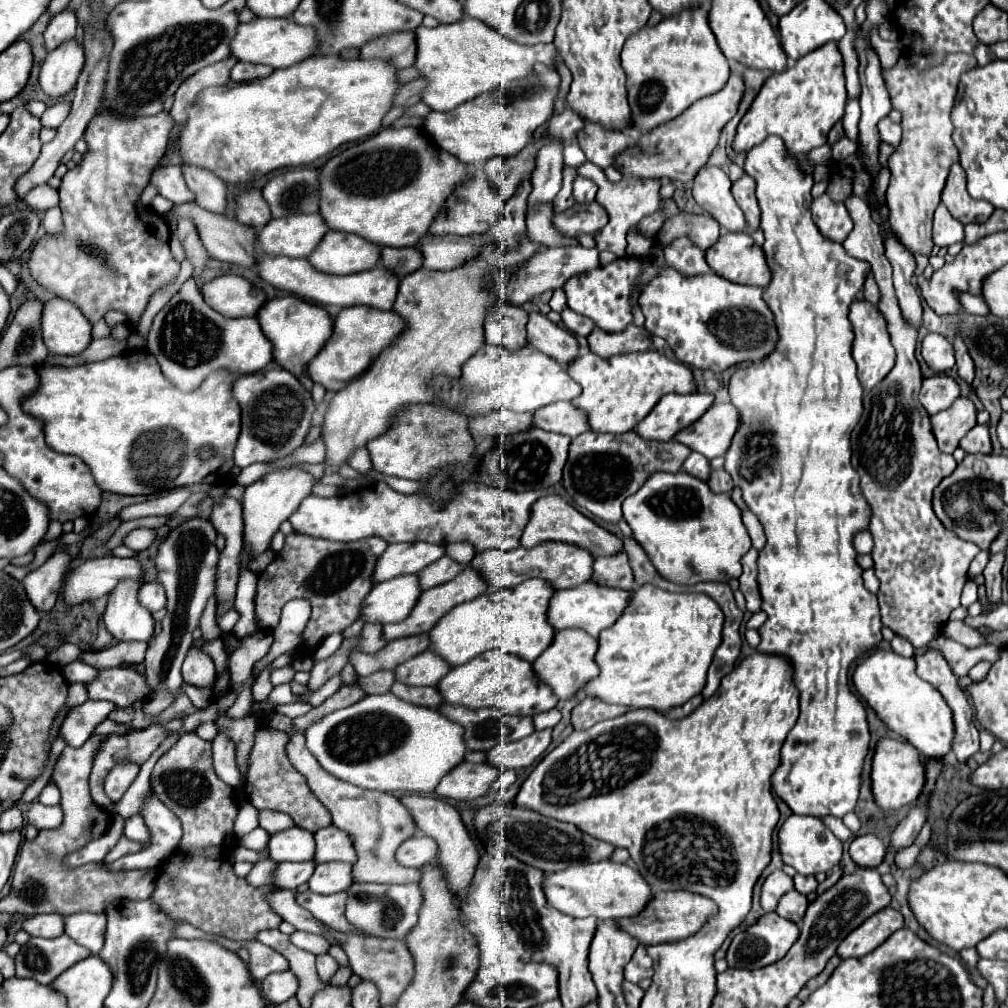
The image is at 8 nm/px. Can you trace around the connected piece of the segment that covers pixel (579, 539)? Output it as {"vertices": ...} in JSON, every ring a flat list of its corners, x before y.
{"vertices":[[547,495,533,505,531,519,521,537,523,547,535,547,545,541,561,541,561,543,577,545,577,547,587,549,593,557,607,557,607,553,619,553,619,549,623,549,623,541,617,535,599,527,595,521,579,513,567,501,563,501,559,495]]}

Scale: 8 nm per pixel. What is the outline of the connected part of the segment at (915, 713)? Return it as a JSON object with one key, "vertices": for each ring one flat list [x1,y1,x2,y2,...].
{"vertices":[[873,651,867,655,855,669,853,673,853,685,859,691,859,695,869,703,869,707,879,715,883,723,897,735,901,735,907,743,911,743,925,759,931,757,931,761,939,759,949,759,951,757,951,741,955,739,955,725,953,725,953,715,949,705,945,703,943,695,927,681,923,681,915,673,915,661,897,655,895,651]]}

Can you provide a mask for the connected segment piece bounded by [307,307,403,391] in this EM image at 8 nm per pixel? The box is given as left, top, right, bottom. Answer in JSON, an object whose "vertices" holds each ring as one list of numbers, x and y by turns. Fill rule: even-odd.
{"vertices":[[345,307,333,317,333,333,323,349,311,359,307,373,313,383,323,385,327,391,339,391,349,381,359,377,379,353,395,339,403,329,403,321,393,311,379,311,371,307]]}

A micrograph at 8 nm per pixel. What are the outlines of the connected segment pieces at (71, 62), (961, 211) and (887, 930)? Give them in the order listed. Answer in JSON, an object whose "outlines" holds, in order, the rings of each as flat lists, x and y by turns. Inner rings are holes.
{"outlines":[[[71,39,65,45,49,51,39,73,41,89,51,97,63,97,77,83,83,63,85,51,77,39]],[[959,163,951,167,951,173,947,177,941,201,953,213,963,225,967,223,983,223,993,213,993,207,987,201,973,199,965,189,965,171]],[[893,907,881,909,879,913,875,913,871,919,867,919,863,925,859,925,851,935,847,935,841,941,837,955,841,959,863,957,871,953,873,949,877,949,883,941,887,941,901,927,905,927,905,921,897,909]]]}

